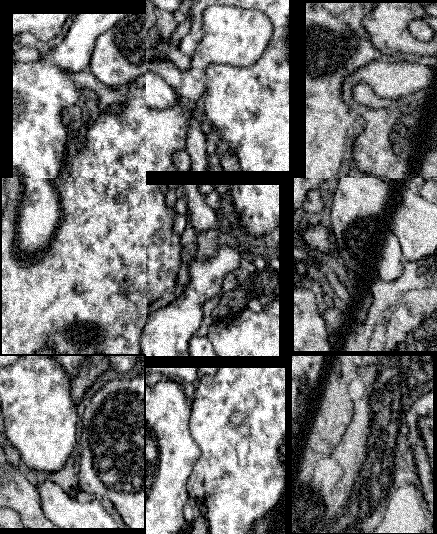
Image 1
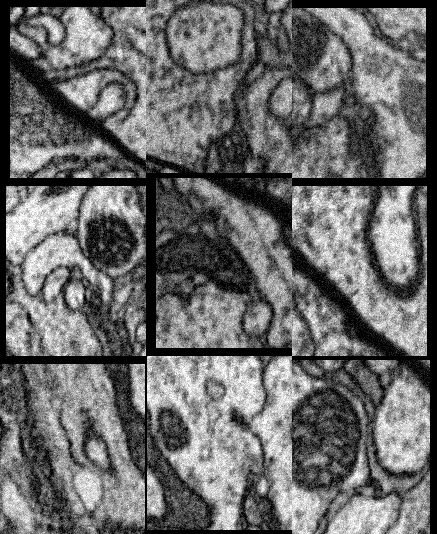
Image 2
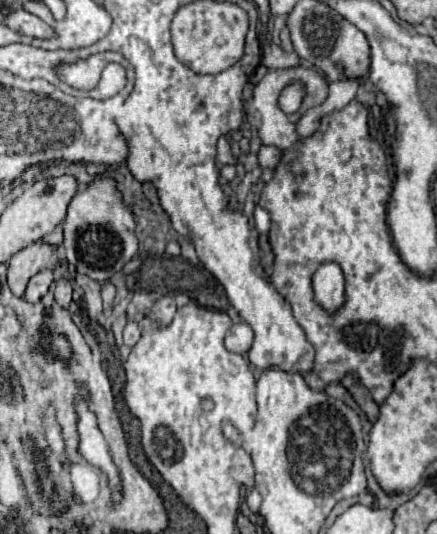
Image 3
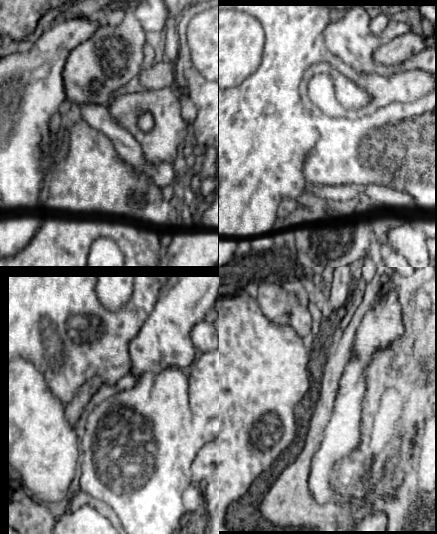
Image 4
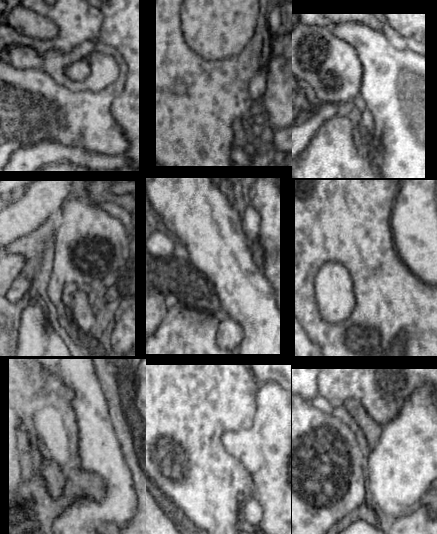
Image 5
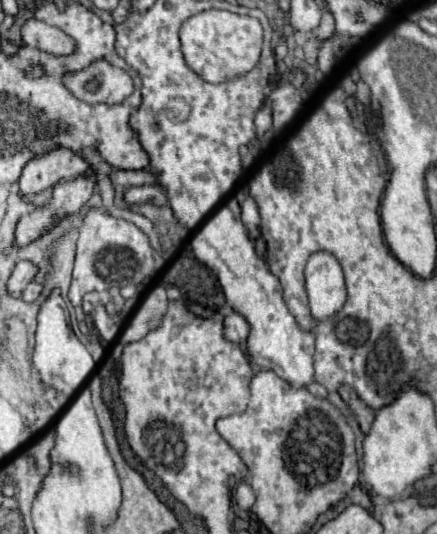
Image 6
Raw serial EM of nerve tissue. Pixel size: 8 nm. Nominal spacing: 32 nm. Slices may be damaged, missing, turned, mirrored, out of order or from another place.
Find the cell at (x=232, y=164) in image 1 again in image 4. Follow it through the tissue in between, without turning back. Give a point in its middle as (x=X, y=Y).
(x=208, y=166)

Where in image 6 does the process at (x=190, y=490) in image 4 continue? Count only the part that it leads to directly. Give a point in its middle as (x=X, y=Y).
(x=244, y=496)

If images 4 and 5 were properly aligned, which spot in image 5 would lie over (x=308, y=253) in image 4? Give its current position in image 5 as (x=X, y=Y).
(x=114, y=265)

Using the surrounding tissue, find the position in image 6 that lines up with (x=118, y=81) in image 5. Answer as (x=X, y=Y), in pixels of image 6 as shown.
(x=132, y=96)

